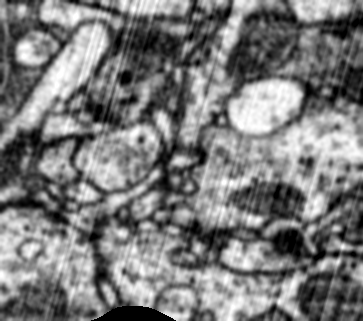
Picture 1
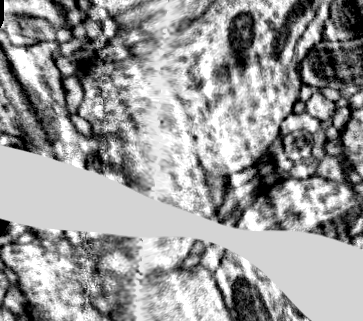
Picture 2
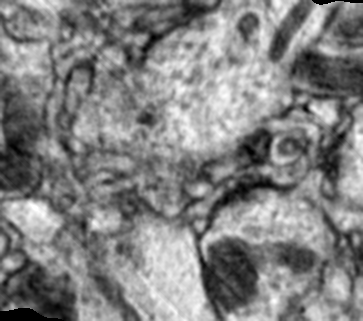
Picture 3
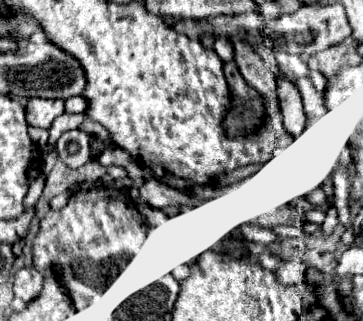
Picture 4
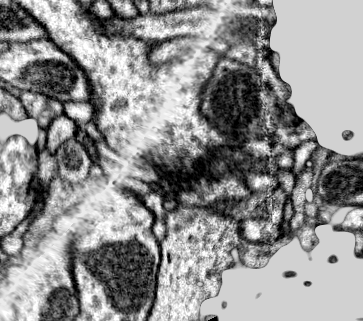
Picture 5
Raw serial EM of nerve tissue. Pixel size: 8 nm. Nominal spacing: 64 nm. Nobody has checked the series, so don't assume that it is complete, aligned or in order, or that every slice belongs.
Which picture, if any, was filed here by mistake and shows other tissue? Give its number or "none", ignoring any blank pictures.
1

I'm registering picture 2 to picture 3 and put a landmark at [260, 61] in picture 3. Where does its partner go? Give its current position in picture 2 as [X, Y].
[261, 62]

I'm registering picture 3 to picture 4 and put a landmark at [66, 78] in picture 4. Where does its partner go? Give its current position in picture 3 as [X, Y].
[303, 74]

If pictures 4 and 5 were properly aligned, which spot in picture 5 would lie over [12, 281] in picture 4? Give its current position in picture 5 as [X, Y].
[0, 274]

